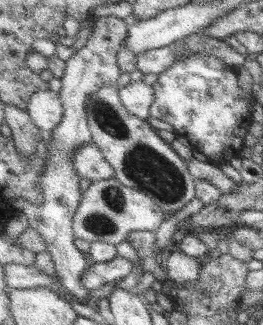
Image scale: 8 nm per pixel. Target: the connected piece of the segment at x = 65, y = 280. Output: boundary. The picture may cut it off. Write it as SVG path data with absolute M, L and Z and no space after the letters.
M116 16L96 18L88 46L84 47L82 51L76 52L66 61L67 66L62 77L63 88L60 92L65 104L65 118L54 132L54 137L49 141L49 158L45 159L45 170L42 175L45 200L42 204L42 211L26 213L30 217L32 228L37 229L47 239L47 252L53 258L63 287L80 299L88 299L92 292L86 289L83 282L84 274L92 265L92 261L89 255L80 251L80 247L76 245L75 215L84 194L82 177L78 175L75 157L77 157L79 149L93 142L93 131L89 120L89 97L95 91L101 90L103 85L121 86L125 82L118 56L126 47L128 35L130 35L130 27L126 25L124 18Z

